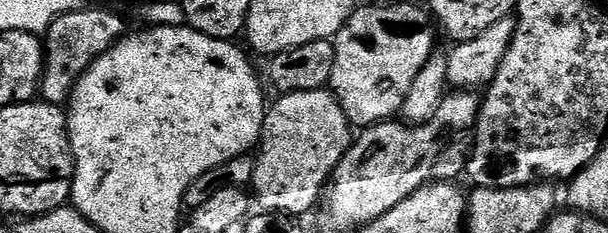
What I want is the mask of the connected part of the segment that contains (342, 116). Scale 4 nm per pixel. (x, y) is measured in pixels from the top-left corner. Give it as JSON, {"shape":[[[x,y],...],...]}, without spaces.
{"shape":[[[327,88],[295,90],[276,99],[270,103],[263,121],[263,137],[257,146],[260,150],[257,162],[261,167],[257,183],[263,189],[262,209],[303,216],[318,202],[320,205],[335,169],[351,147],[353,123],[343,103]]]}

